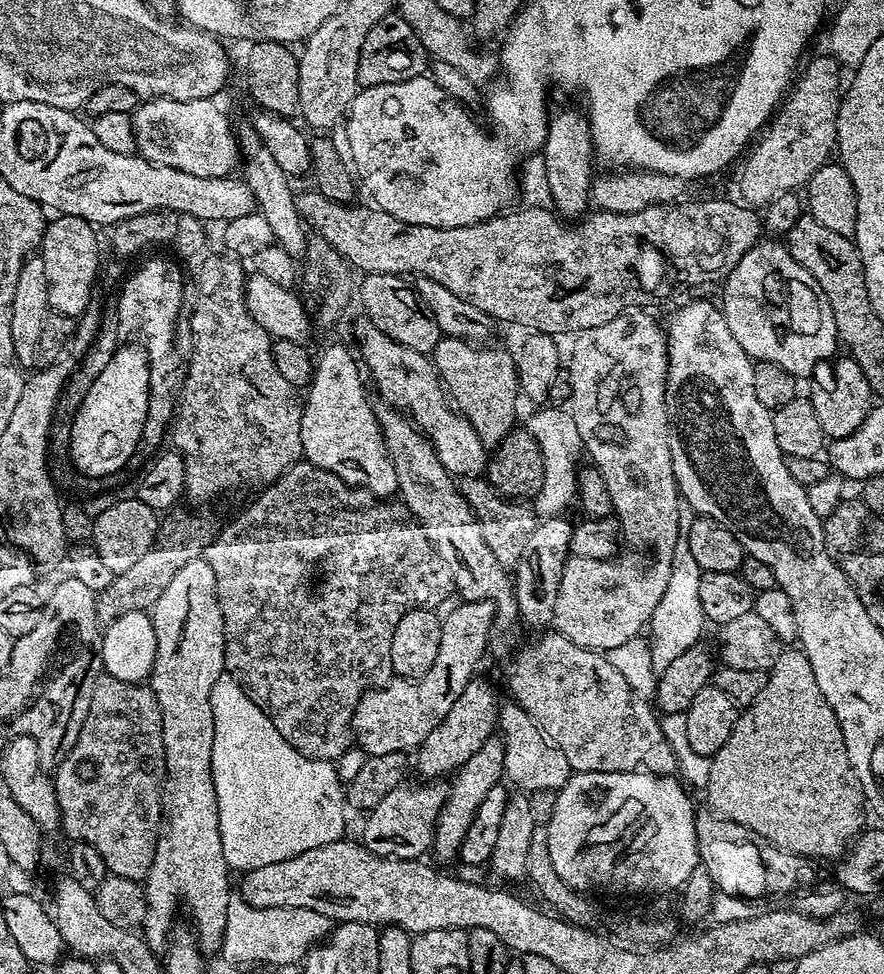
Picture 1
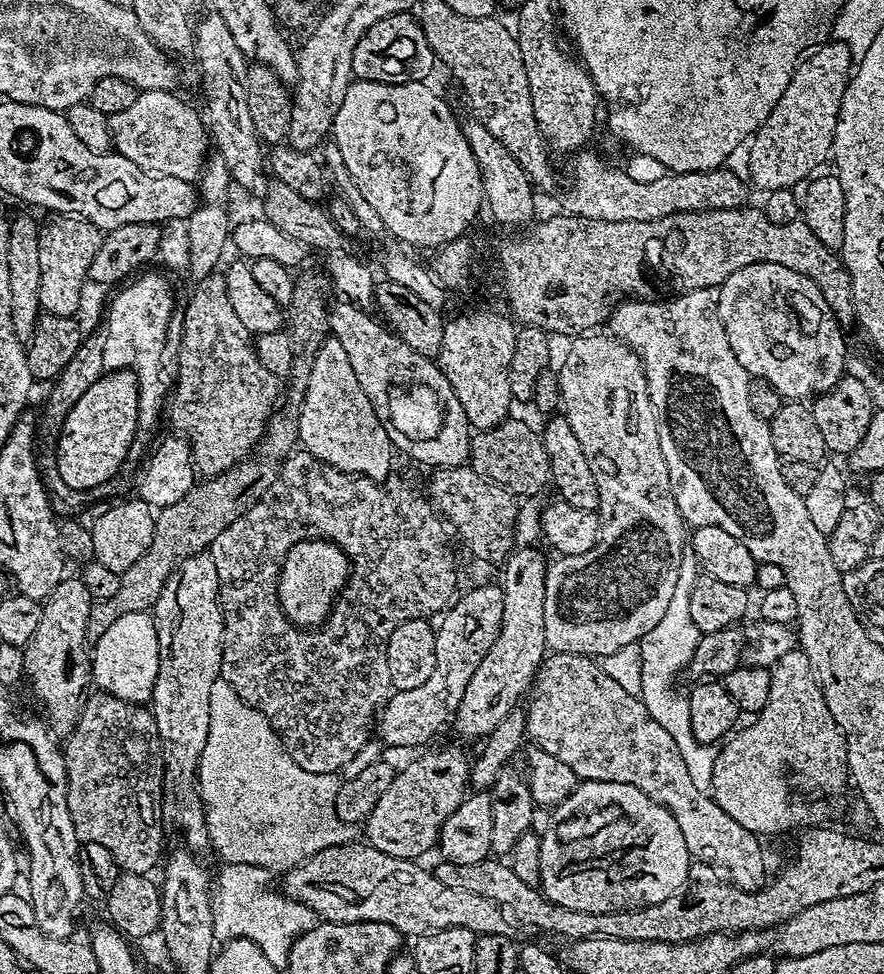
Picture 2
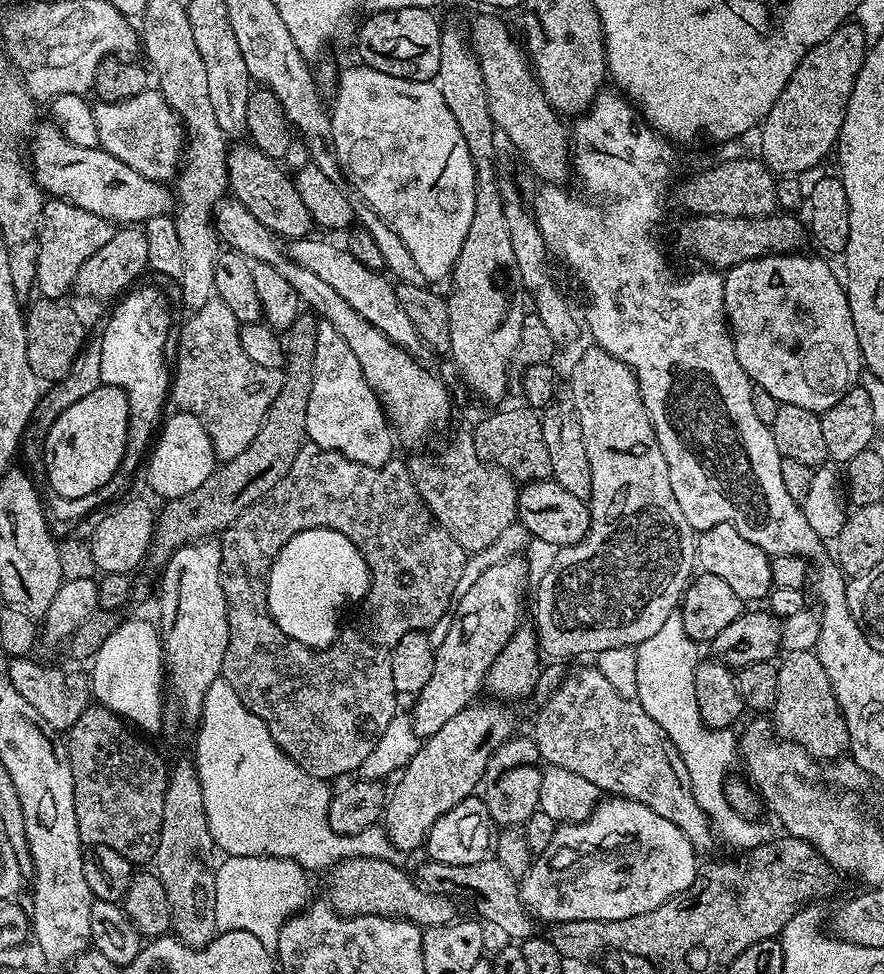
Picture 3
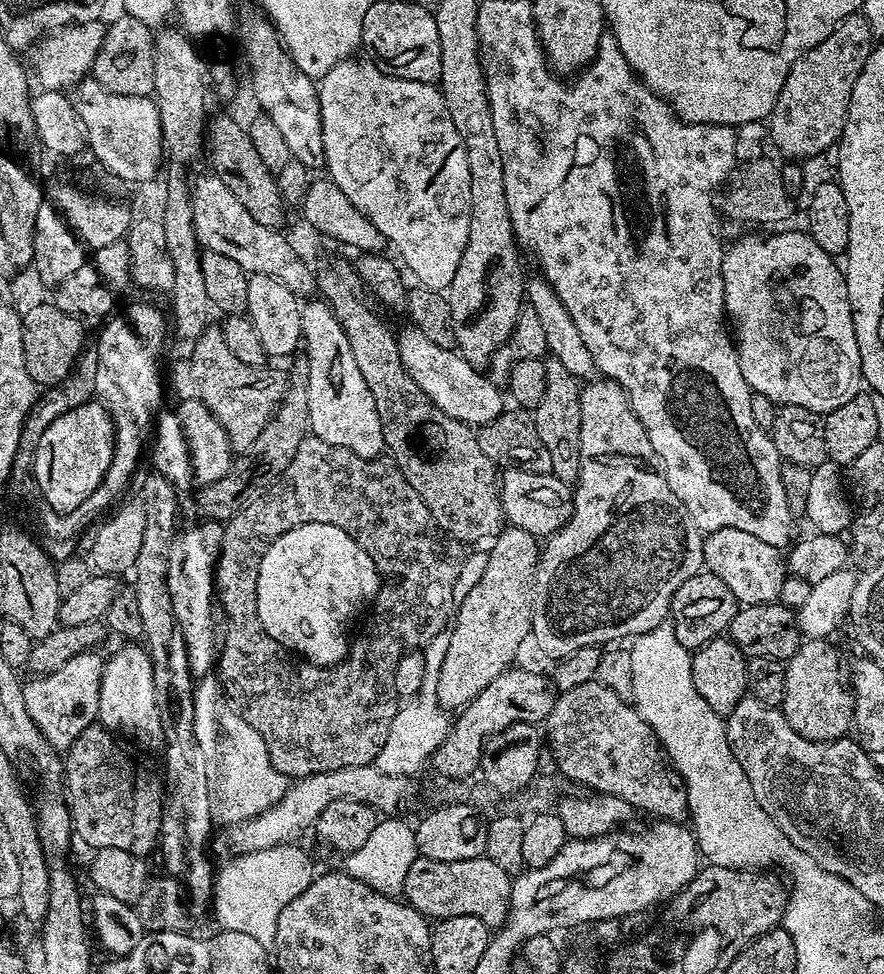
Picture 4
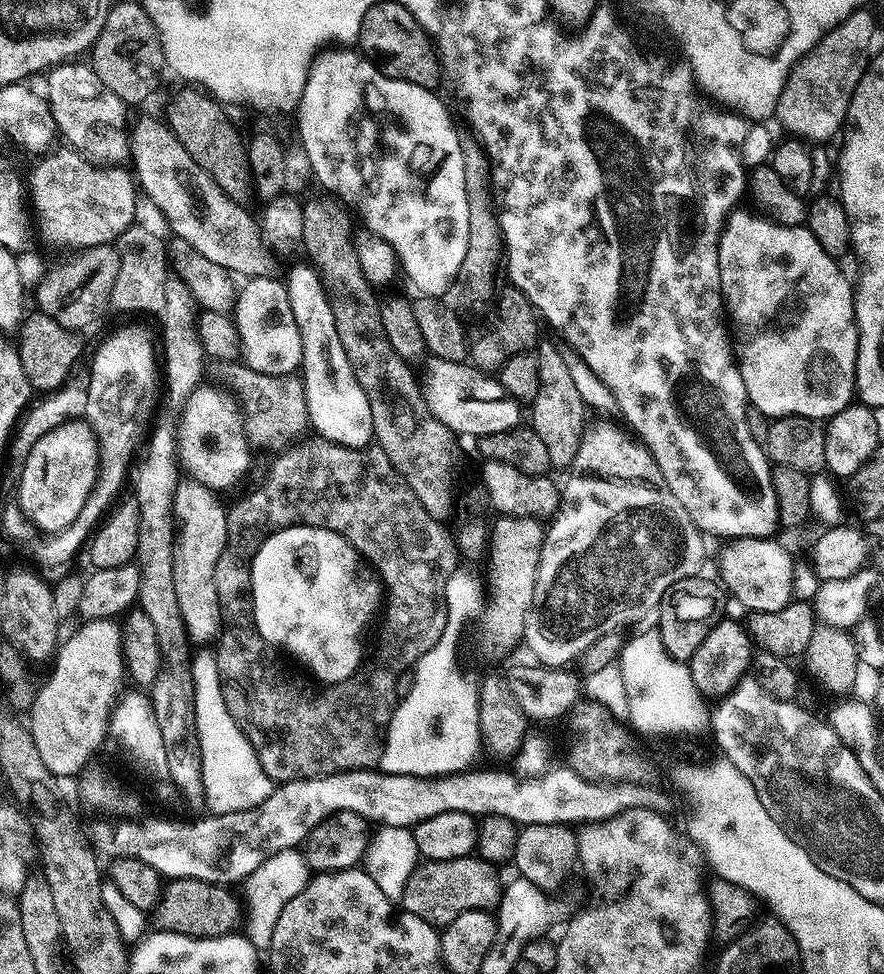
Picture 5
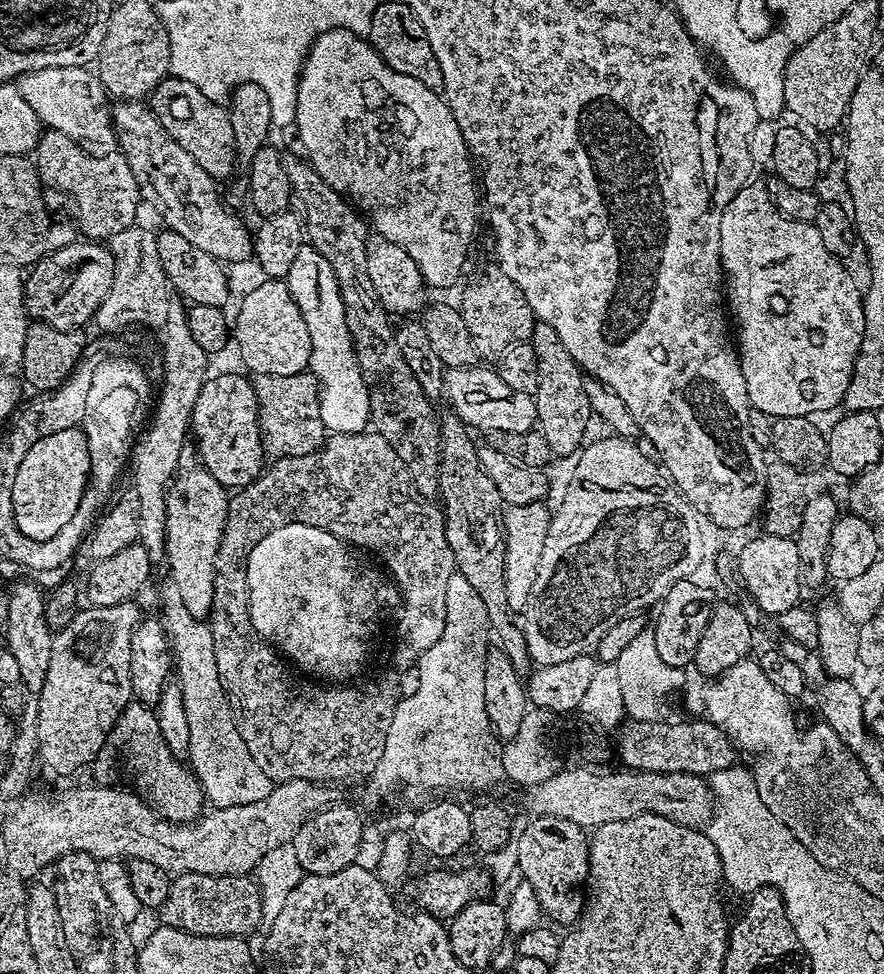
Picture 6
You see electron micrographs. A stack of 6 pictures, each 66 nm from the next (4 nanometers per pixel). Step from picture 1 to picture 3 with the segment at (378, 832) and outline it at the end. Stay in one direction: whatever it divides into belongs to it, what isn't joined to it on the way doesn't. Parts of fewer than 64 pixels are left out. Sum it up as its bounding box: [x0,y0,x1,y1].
[382,703,516,853]

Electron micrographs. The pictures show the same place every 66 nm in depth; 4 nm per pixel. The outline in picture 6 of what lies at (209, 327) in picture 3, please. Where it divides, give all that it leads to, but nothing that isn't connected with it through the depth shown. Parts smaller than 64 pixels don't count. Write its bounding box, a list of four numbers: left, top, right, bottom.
[251,371,325,457]

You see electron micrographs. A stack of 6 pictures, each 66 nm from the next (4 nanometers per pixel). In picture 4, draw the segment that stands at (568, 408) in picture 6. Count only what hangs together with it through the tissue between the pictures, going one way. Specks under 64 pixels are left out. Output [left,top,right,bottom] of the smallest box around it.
[534,358,582,486]

